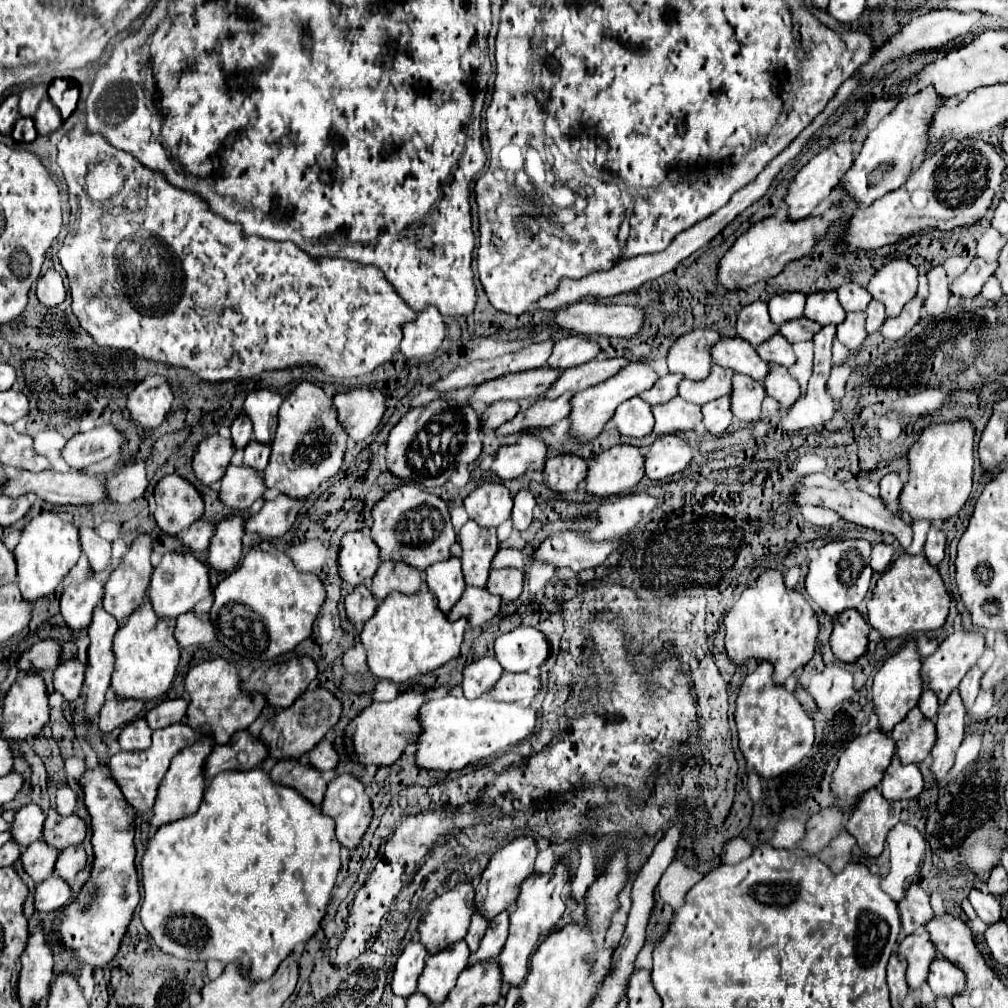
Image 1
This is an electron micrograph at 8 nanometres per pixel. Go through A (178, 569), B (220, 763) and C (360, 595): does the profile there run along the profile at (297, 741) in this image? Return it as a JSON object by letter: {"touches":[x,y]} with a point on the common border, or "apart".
{"A":"apart","B":{"touches":[265,745]},"C":"apart"}

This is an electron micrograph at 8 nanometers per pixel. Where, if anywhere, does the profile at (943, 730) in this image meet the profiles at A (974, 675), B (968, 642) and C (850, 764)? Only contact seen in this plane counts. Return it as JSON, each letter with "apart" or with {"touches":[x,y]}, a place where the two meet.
{"A":{"touches":[962,700]},"B":{"touches":[948,696]},"C":"apart"}

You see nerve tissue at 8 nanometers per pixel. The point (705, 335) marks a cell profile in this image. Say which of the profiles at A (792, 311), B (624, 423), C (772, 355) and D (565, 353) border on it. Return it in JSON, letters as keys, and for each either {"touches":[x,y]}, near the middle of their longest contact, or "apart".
{"A":"apart","B":"apart","C":"apart","D":"apart"}

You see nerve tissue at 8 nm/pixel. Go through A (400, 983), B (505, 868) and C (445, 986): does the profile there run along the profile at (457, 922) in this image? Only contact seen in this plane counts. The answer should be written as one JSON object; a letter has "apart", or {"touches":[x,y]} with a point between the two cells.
{"A":{"touches":[423,945]},"B":{"touches":[474,899]},"C":{"touches":[447,946]}}

